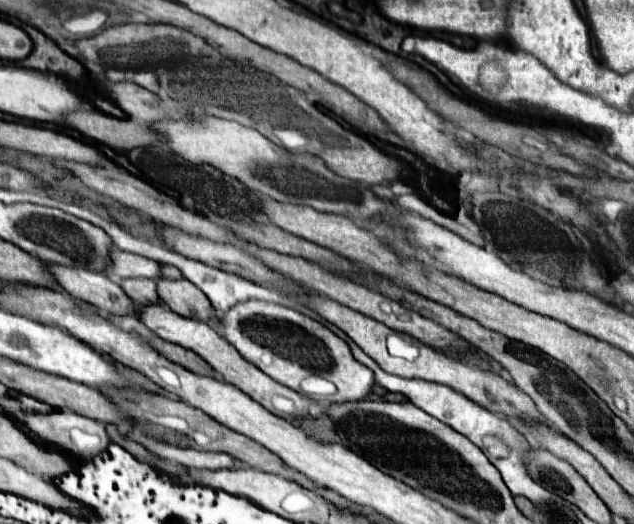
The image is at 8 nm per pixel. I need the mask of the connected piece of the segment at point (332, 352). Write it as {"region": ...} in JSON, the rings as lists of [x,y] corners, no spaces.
{"region":[[[250,299],[222,313],[220,321],[224,325],[224,337],[240,351],[246,361],[254,363],[274,381],[308,399],[330,405],[368,399],[372,395],[376,385],[374,373],[354,359],[348,343],[332,333],[326,325],[294,309]]]}

